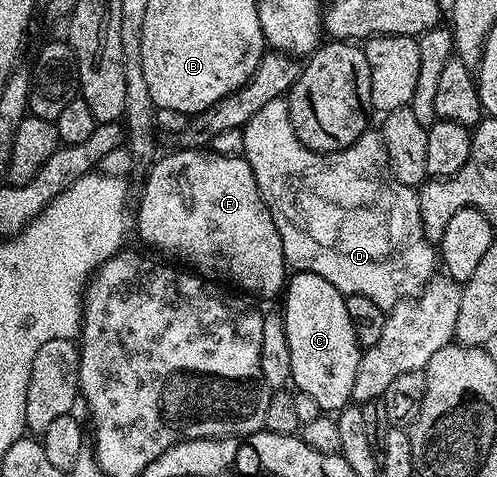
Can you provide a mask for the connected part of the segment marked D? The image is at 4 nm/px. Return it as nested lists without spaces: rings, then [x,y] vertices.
[[[281,97],[264,104],[264,108],[260,108],[260,112],[256,112],[256,116],[252,116],[252,120],[248,120],[248,124],[242,127],[240,137],[242,137],[243,150],[241,153],[252,168],[252,176],[256,176],[256,188],[260,188],[260,196],[264,200],[268,212],[272,212],[276,232],[280,232],[287,267],[304,274],[324,276],[324,280],[328,280],[328,284],[335,286],[342,295],[359,294],[366,296],[372,300],[372,304],[376,304],[384,311],[389,311],[398,303],[413,299],[421,294],[424,287],[430,283],[430,279],[435,277],[436,250],[424,236],[424,228],[420,220],[420,204],[415,187],[405,186],[394,181],[394,173],[390,170],[386,145],[377,129],[367,129],[366,133],[360,136],[360,140],[356,140],[356,144],[352,144],[348,148],[337,150],[331,154],[321,154],[315,150],[310,150],[304,144],[300,144],[300,140],[296,136],[296,128],[292,128],[289,101],[285,97]]]

